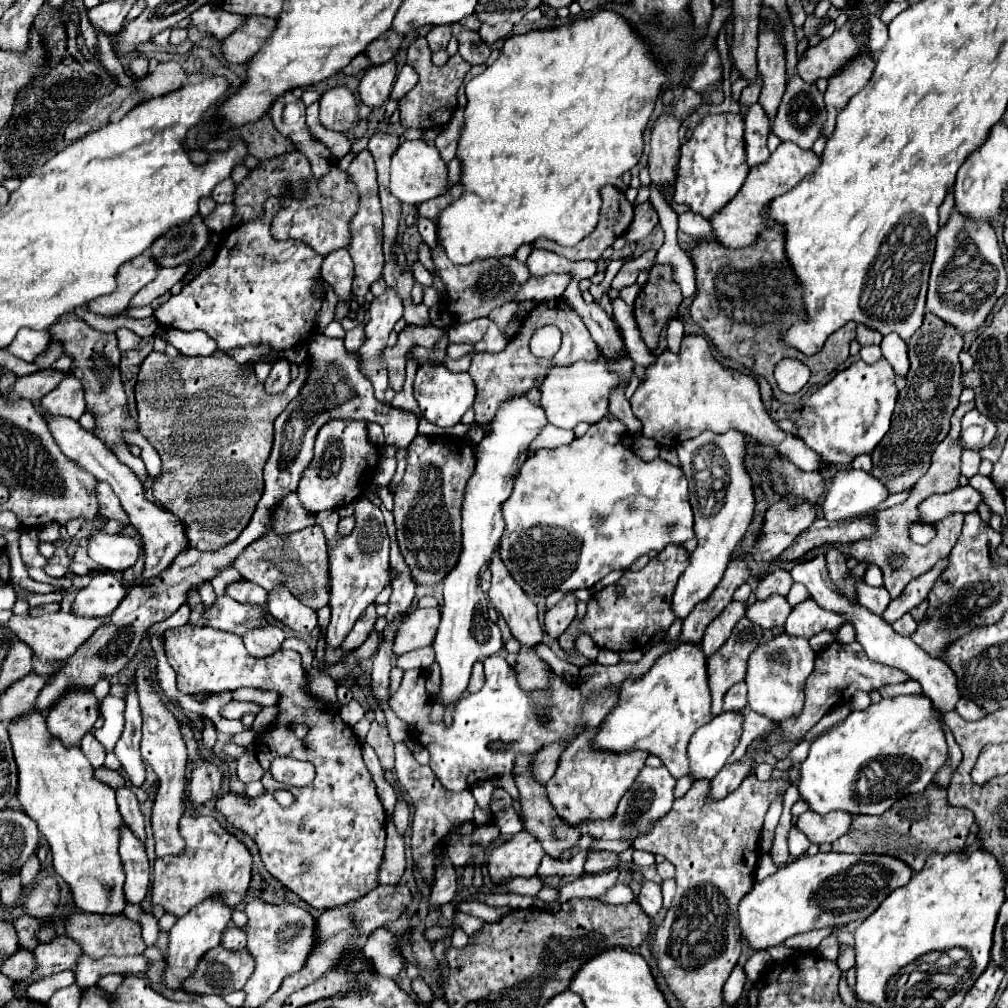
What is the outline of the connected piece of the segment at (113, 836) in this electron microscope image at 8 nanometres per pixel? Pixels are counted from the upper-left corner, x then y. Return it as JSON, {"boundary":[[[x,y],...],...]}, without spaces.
{"boundary":[[[29,712],[15,722],[9,722],[9,740],[13,744],[13,754],[19,770],[19,788],[17,798],[23,810],[37,822],[39,832],[47,838],[53,854],[53,868],[55,872],[71,886],[75,904],[85,912],[99,912],[99,914],[119,914],[125,906],[123,882],[125,874],[121,870],[119,860],[119,826],[121,814],[115,802],[115,790],[107,784],[97,782],[93,778],[95,768],[81,752],[79,746],[63,746],[55,736],[49,734],[45,716],[41,712]]]}

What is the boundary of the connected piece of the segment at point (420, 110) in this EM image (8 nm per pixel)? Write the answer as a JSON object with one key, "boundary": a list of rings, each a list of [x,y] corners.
{"boundary":[[[415,40],[407,50],[407,64],[415,68],[415,72],[419,74],[419,82],[403,96],[403,100],[399,100],[401,126],[417,130],[445,126],[457,108],[457,90],[463,82],[465,72],[469,70],[469,64],[463,58],[449,58],[445,66],[435,66],[431,62],[431,50],[427,48],[427,44],[419,44]]]}

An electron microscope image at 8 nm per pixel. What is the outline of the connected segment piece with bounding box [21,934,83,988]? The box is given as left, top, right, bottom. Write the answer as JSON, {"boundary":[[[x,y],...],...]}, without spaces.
{"boundary":[[[55,936],[49,942],[41,942],[35,948],[35,960],[37,960],[37,970],[33,972],[31,980],[21,982],[25,988],[41,978],[47,978],[51,974],[63,972],[63,970],[77,970],[77,960],[83,956],[81,952],[81,944],[75,944],[75,940],[71,940],[71,936]]]}

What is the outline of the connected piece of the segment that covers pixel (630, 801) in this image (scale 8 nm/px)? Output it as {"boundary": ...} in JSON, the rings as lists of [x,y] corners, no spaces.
{"boundary":[[[645,766],[635,784],[625,792],[625,796],[621,798],[613,818],[609,818],[607,822],[603,820],[587,820],[583,826],[583,832],[593,836],[593,838],[605,838],[605,840],[617,840],[617,838],[629,838],[635,840],[641,832],[647,832],[651,822],[663,814],[667,814],[671,810],[673,804],[673,786],[675,786],[675,778],[669,774],[669,770],[665,766],[661,768],[651,768]]]}

